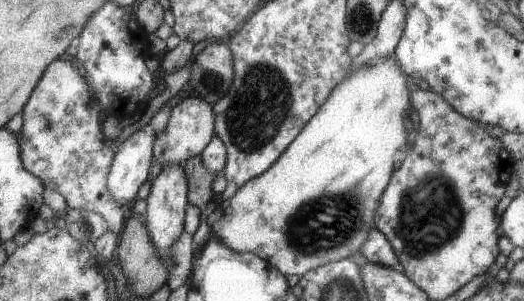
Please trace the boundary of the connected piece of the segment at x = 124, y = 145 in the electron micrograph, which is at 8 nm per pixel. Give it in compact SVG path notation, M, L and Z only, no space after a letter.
M146 126L117 146L118 151L110 164L106 184L110 195L119 204L127 206L133 202L140 185L149 179L153 141L154 133Z

